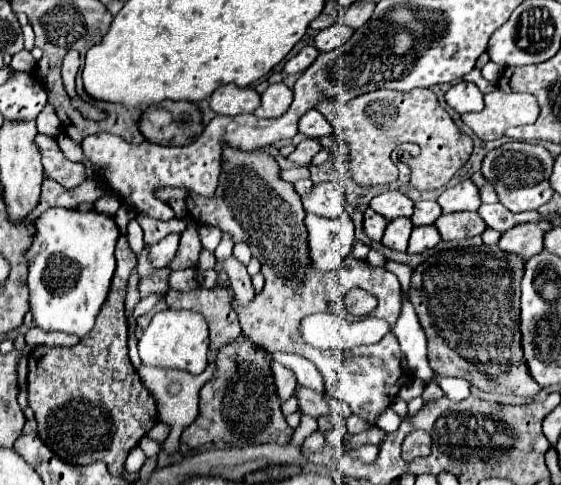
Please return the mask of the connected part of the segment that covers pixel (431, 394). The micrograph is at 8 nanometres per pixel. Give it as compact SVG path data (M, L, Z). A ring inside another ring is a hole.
M434 382L428 384L422 393L422 398L425 403L440 399L444 395L441 388Z

